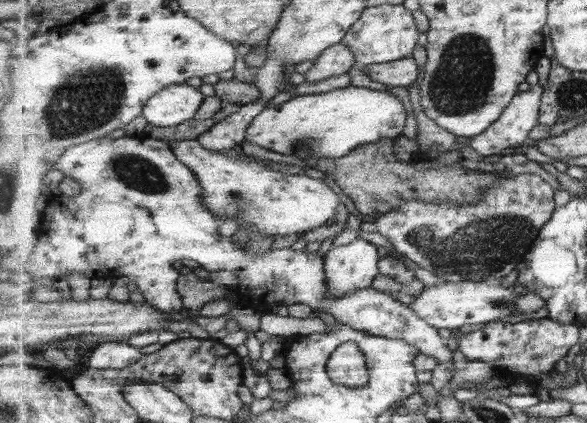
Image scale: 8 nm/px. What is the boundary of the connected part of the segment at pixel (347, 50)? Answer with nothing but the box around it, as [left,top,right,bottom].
[305,42,357,82]

